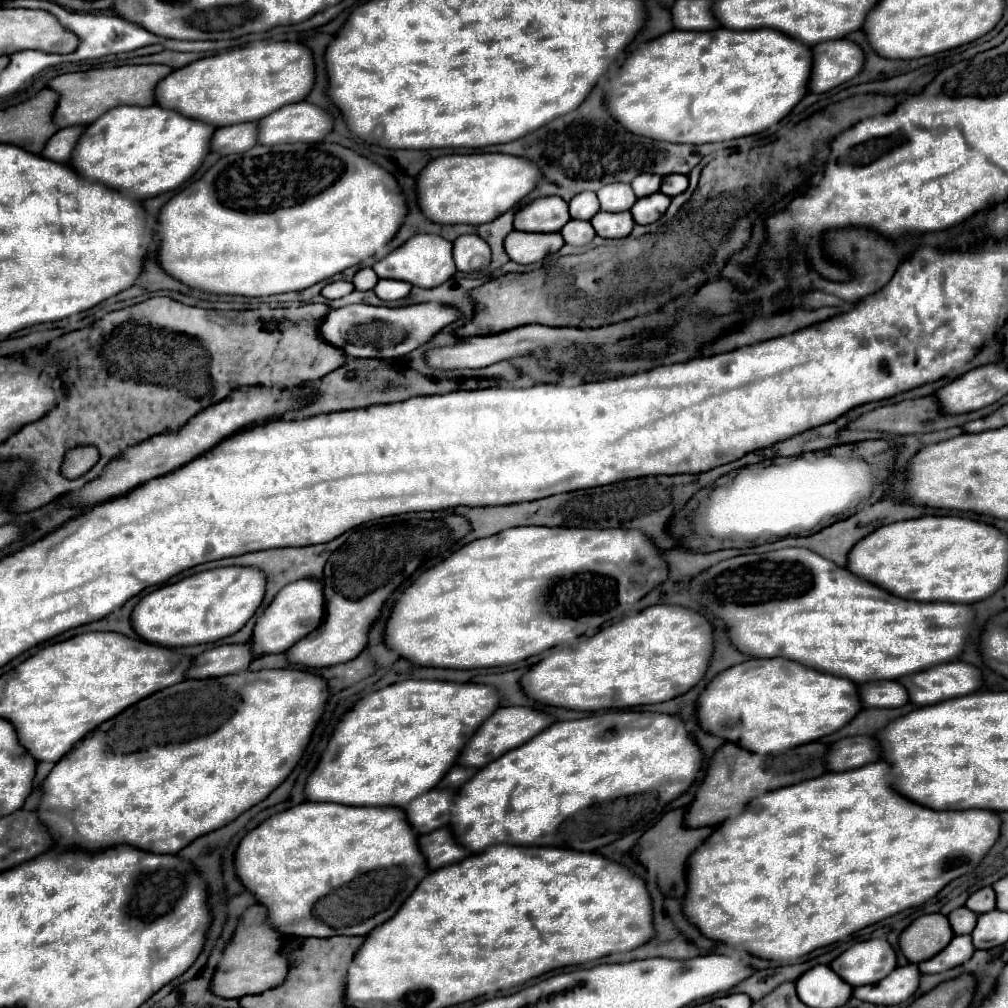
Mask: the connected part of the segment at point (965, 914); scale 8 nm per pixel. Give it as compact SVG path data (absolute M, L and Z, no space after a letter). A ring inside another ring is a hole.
M957 908L957 910L953 910L947 918L949 918L951 928L953 928L955 934L971 934L971 930L973 930L975 924L977 924L975 912L971 912L971 910L967 910L967 908Z

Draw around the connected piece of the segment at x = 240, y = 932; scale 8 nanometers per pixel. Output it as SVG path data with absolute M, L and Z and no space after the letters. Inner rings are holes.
M259 904L249 906L237 922L237 928L227 942L223 956L211 978L211 992L221 998L241 998L247 994L261 994L263 990L277 986L289 974L289 960L279 952L281 934L267 926L267 910Z

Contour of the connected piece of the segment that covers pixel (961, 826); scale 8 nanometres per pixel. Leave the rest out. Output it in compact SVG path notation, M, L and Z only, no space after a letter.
M873 762L873 764L861 766L857 770L847 770L847 772L855 772L855 774L825 772L823 776L819 776L815 780L805 780L805 782L799 782L799 784L793 784L787 788L779 788L779 790L771 790L771 792L757 796L755 800L751 800L745 806L745 810L741 814L721 822L713 830L713 834L701 846L697 846L693 850L693 854L687 858L687 872L685 872L687 874L687 894L683 898L681 910L683 910L683 916L695 928L699 928L699 932L705 938L715 940L715 942L723 942L731 948L739 948L739 950L743 950L751 956L763 958L763 960L791 960L791 958L805 956L817 948L825 948L829 944L835 944L835 942L851 936L853 932L857 932L865 926L871 926L883 918L889 918L897 912L903 912L907 908L915 908L915 906L927 902L945 884L971 872L999 838L1001 820L991 810L945 810L945 812L937 812L937 810L919 806L919 804L903 798L901 794L897 794L889 786L889 778L893 772L885 762Z

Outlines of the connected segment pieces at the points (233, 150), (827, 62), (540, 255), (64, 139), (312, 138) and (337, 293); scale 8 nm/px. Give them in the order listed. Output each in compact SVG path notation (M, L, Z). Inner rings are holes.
M253 122L225 126L215 130L215 138L211 138L211 152L227 156L249 150L257 144L257 126Z
M849 40L821 42L811 48L813 66L809 76L809 92L821 94L851 80L863 68L863 50Z
M513 230L505 238L505 252L517 264L533 264L543 260L547 254L557 252L563 244L565 242L559 232L533 234L533 232Z
M71 126L71 128L63 128L57 130L53 134L53 138L47 140L47 146L43 148L43 158L53 160L53 162L67 162L71 158L71 152L75 148L75 142L79 138L79 134L83 132L83 126Z
M297 102L259 120L259 144L319 142L331 132L331 126L333 118L325 110L309 102Z
M331 282L331 284L327 284L323 290L321 290L321 294L327 298L327 300L335 300L335 298L343 298L343 296L347 296L347 294L351 294L353 292L353 284L351 282Z

